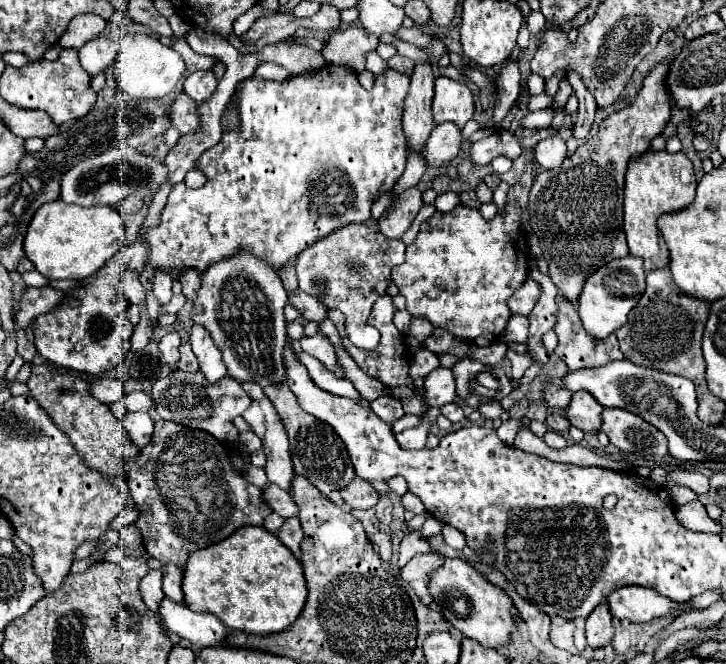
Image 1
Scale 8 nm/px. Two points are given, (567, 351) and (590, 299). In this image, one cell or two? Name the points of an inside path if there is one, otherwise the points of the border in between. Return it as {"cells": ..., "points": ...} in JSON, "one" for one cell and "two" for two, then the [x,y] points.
{"cells":"two","points":[[576,305],[584,329],[588,332],[589,336],[595,337],[595,340],[599,342]]}

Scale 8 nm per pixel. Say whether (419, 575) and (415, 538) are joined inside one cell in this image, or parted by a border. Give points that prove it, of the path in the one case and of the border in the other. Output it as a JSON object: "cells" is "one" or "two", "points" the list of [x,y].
{"cells":"two","points":[[401,568],[404,565],[406,565],[406,563],[408,563],[408,561],[410,561],[410,559],[414,557],[414,555],[433,551]]}

